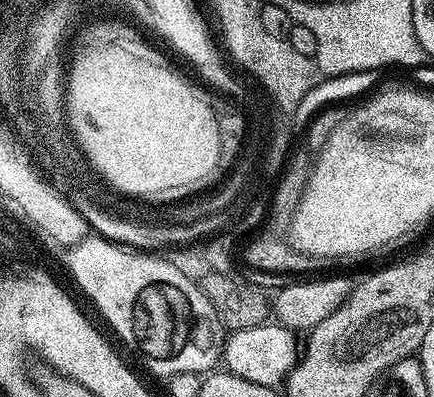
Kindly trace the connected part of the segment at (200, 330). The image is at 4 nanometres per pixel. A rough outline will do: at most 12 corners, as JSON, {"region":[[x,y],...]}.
{"region":[[100,236],[67,270],[163,380],[203,376],[225,327],[167,256]]}

